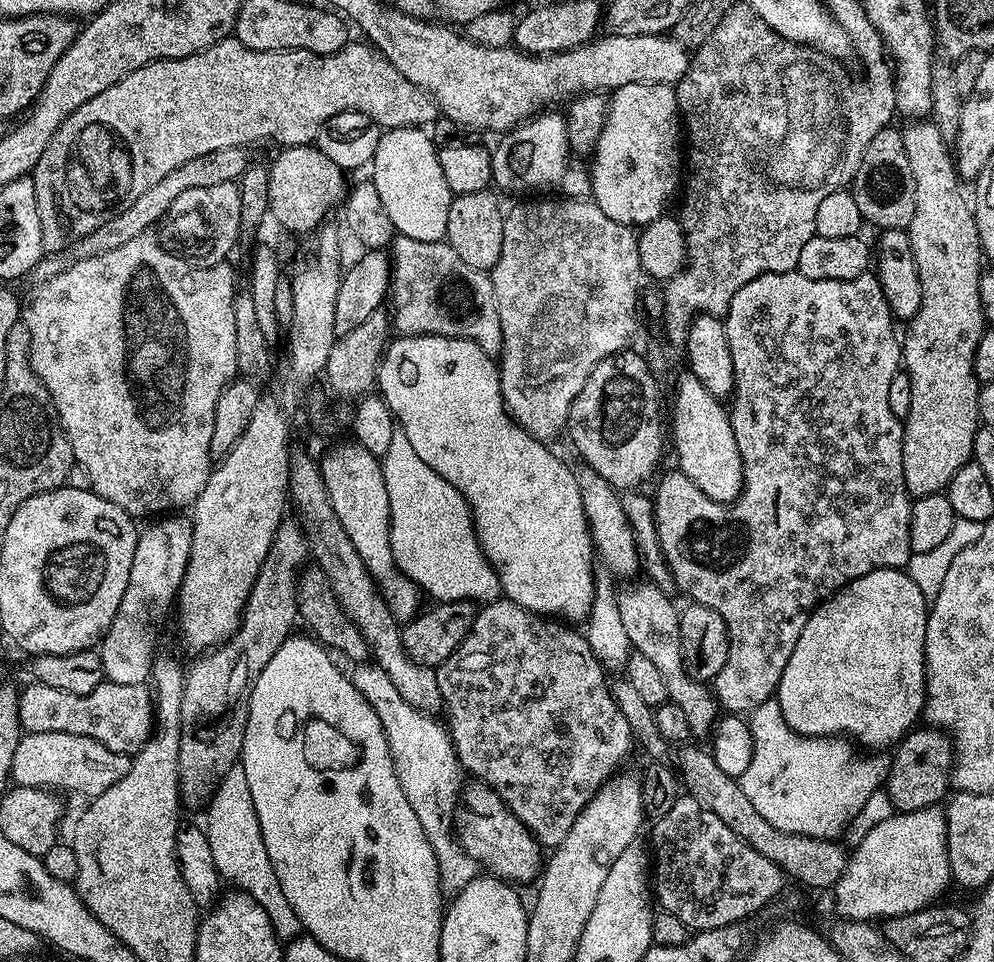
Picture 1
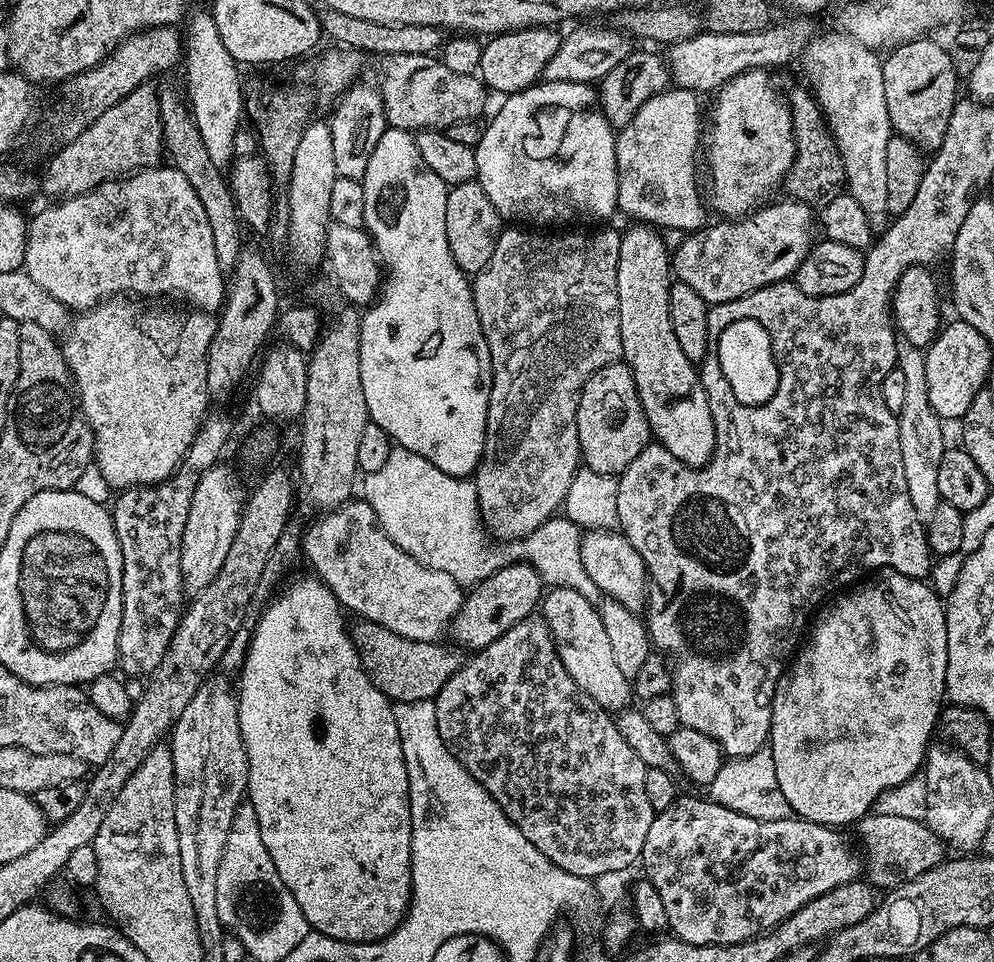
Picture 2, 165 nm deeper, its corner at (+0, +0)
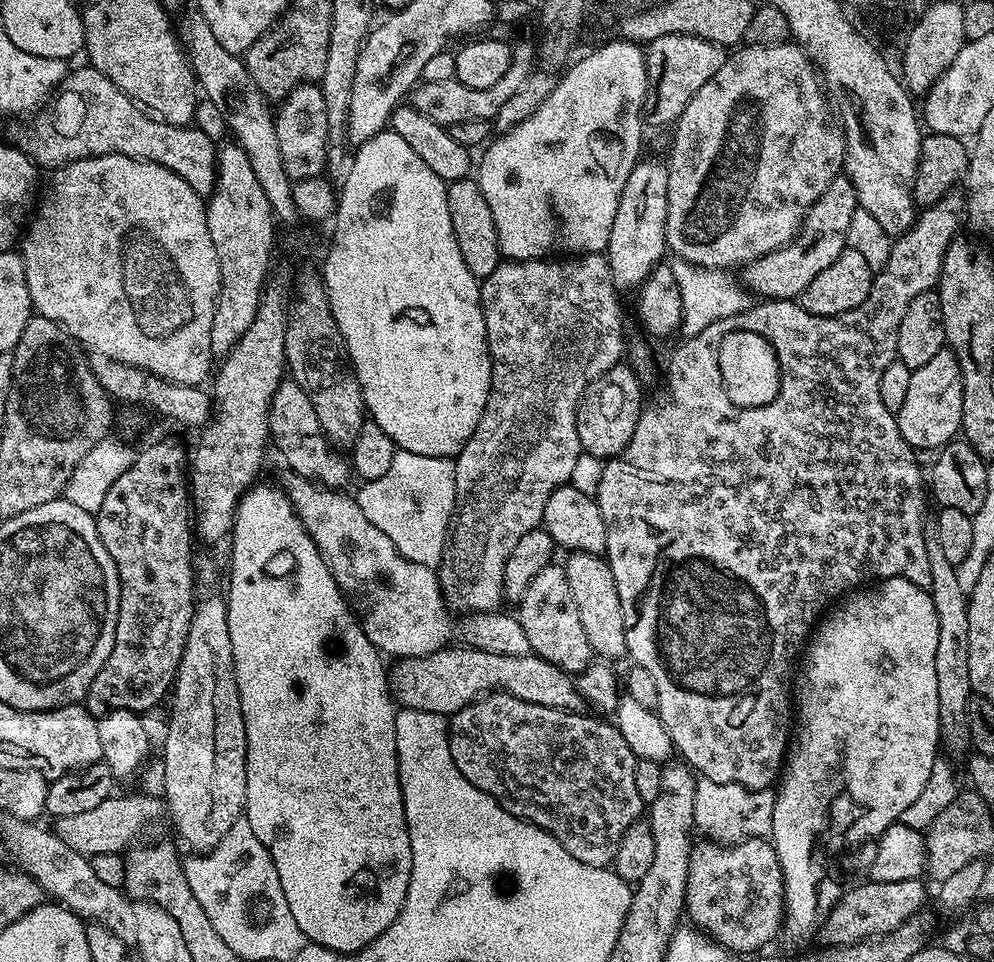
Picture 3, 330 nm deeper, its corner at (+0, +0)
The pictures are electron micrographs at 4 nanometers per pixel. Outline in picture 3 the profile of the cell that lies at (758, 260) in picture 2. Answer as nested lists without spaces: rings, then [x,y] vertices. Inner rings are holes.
[[[841,174],[826,186],[826,190],[814,202],[814,206],[804,215],[804,222],[800,226],[800,231],[796,237],[784,248],[774,250],[762,258],[752,260],[743,265],[742,284],[748,292],[755,294],[764,300],[796,300],[842,254],[848,247],[846,229],[850,226],[850,217],[857,208],[856,191],[847,176]]]

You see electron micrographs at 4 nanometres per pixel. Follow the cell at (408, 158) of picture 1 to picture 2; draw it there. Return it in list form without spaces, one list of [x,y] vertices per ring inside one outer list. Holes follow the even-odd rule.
[[[389,127],[377,140],[373,153],[366,164],[366,172],[362,179],[366,194],[366,218],[364,228],[376,245],[376,254],[386,269],[386,279],[380,285],[378,298],[363,309],[360,318],[360,373],[362,374],[362,394],[366,394],[366,410],[369,421],[382,430],[399,447],[414,450],[414,454],[422,454],[426,462],[434,462],[438,470],[446,470],[446,474],[468,478],[480,465],[482,455],[482,437],[488,421],[488,403],[492,389],[492,359],[486,346],[486,338],[482,330],[482,322],[478,318],[478,310],[472,301],[472,285],[469,277],[454,262],[450,254],[450,242],[446,242],[446,198],[449,185],[445,184],[426,162],[422,162],[422,154],[418,154],[418,146],[413,133],[404,132],[401,128]]]

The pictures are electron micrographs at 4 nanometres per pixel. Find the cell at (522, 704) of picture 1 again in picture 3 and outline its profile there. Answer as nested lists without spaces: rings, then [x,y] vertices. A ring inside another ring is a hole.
[[[497,690],[481,696],[479,700],[473,700],[462,710],[452,713],[448,720],[448,745],[458,770],[462,770],[464,777],[474,786],[478,786],[478,790],[490,794],[510,814],[529,820],[531,824],[538,825],[554,838],[558,838],[558,842],[562,842],[562,846],[566,846],[566,850],[570,850],[570,854],[578,858],[578,862],[586,862],[586,866],[595,868],[607,868],[616,859],[618,846],[622,842],[622,834],[626,834],[626,830],[635,820],[641,819],[643,812],[640,811],[645,811],[646,806],[642,798],[638,798],[638,785],[634,778],[637,756],[631,752],[630,746],[626,744],[625,738],[615,723],[603,724],[602,721],[588,715],[579,712],[563,712],[550,706],[526,702],[522,698],[514,698],[509,692]]]

